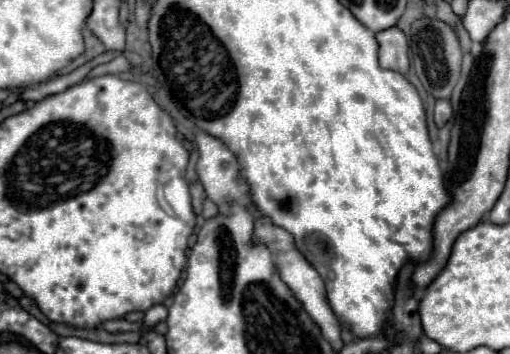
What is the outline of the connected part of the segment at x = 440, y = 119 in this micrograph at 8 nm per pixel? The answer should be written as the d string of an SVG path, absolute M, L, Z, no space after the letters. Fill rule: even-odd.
M437 101L435 103L435 125L443 127L451 119L451 103L449 101Z

